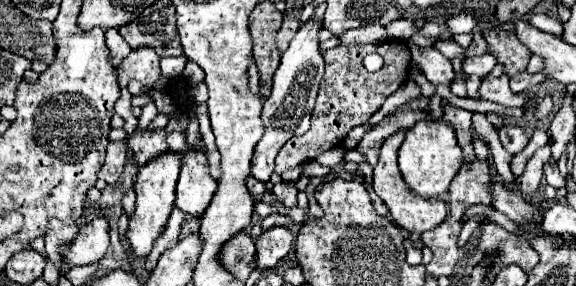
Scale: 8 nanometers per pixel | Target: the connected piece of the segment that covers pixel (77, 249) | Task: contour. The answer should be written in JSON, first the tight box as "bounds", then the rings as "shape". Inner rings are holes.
{"bounds":[60,216,110,270],"shape":[[[96,216],[88,226],[82,226],[82,228],[80,228],[80,232],[76,234],[76,238],[68,244],[68,250],[62,252],[62,248],[60,248],[60,254],[62,254],[62,260],[64,260],[64,268],[70,270],[70,268],[74,268],[74,266],[86,266],[86,264],[94,264],[94,262],[102,260],[102,256],[106,254],[108,244],[110,244],[110,236],[108,236],[108,220],[106,220],[106,216]]]}

